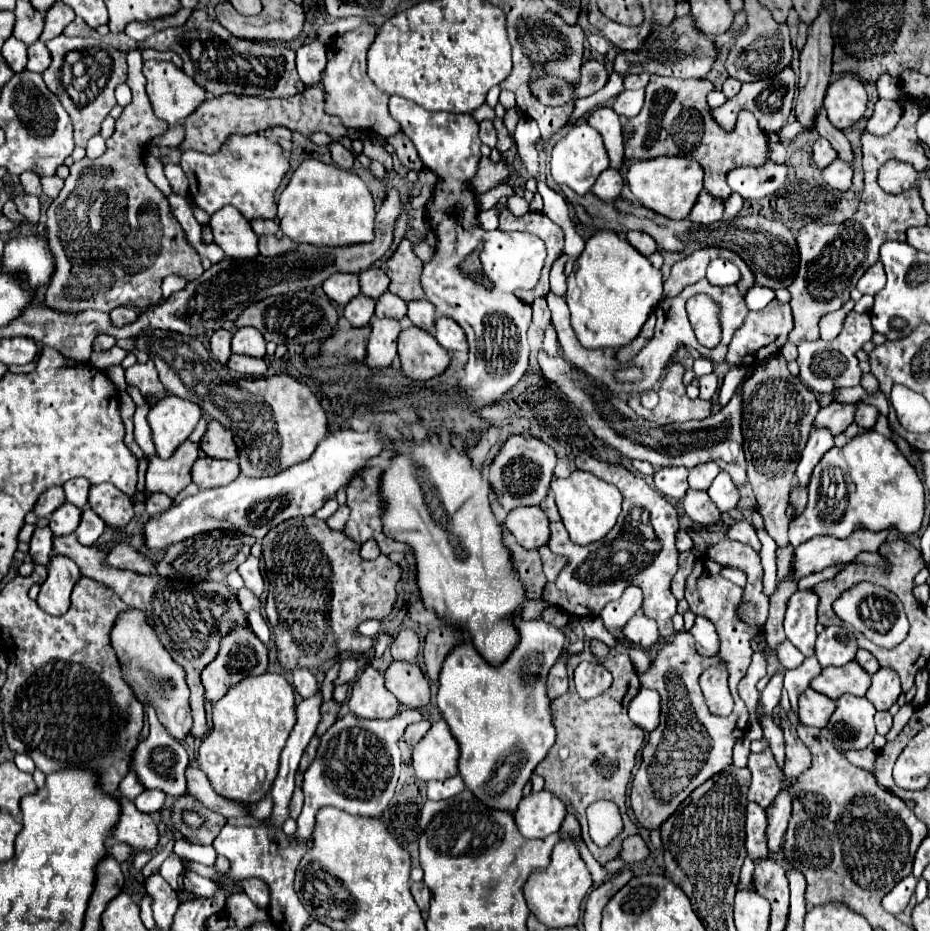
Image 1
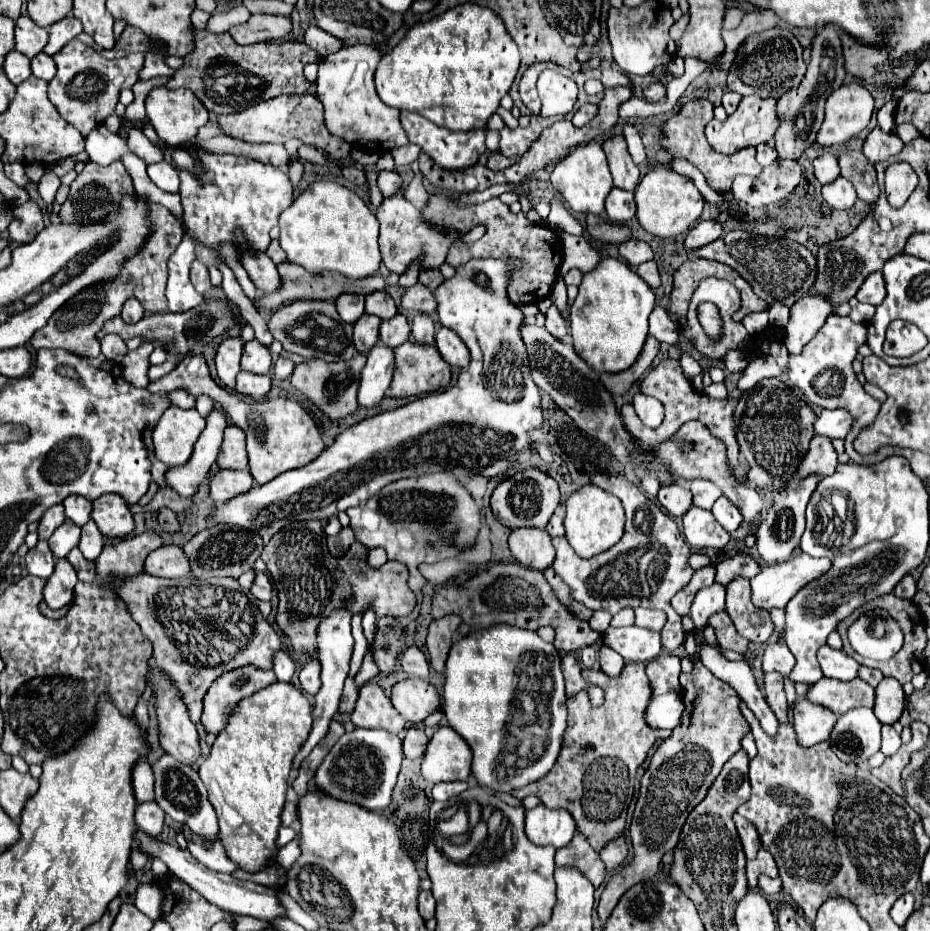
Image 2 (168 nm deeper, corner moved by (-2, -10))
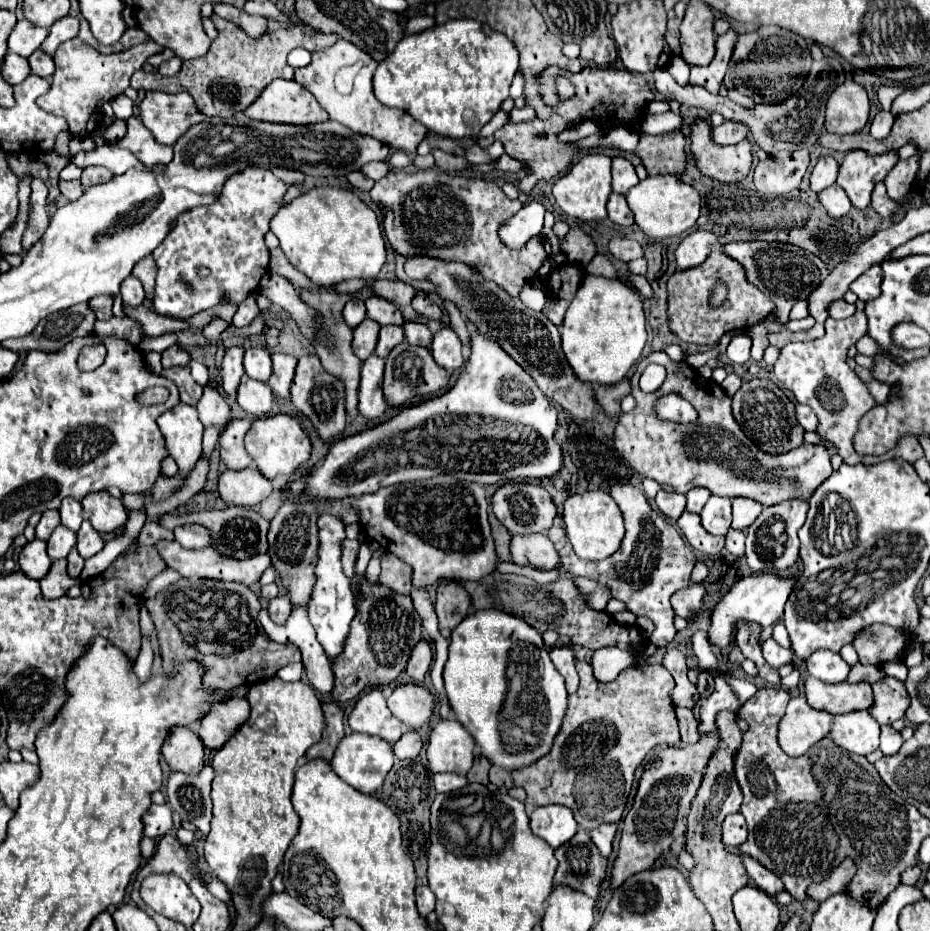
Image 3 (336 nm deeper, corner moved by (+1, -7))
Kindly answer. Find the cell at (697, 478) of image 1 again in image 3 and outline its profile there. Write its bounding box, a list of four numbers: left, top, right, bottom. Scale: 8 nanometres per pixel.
[687,488,711,514]

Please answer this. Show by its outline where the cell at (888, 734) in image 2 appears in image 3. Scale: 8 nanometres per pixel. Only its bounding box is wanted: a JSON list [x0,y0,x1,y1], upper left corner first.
[879,726,905,754]

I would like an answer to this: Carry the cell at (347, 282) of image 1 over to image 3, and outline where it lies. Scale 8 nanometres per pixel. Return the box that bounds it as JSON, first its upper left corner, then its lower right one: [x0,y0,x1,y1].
[343,300,367,328]

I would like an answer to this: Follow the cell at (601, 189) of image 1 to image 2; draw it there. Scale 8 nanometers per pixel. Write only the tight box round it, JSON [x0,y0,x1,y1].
[606,189,636,223]

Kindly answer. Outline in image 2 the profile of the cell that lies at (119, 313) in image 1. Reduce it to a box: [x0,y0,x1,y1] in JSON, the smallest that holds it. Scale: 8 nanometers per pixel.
[120,299,144,323]

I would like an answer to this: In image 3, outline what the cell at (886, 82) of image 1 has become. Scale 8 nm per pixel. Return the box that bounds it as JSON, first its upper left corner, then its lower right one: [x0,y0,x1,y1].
[869,110,895,140]

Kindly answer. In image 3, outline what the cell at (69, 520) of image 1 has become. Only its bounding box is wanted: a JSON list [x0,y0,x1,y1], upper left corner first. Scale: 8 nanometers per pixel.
[47,526,77,560]

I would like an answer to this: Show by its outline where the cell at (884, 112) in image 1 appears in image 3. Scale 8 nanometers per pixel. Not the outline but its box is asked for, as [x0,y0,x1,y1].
[837,150,897,210]

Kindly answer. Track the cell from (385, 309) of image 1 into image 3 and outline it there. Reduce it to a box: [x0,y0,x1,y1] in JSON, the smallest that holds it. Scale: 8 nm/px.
[375,326,405,358]

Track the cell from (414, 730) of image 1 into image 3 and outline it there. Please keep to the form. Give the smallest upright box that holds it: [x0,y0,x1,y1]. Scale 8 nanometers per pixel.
[393,730,423,760]

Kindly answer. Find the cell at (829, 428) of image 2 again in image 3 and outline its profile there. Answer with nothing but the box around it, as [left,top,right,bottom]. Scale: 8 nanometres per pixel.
[795,406,817,432]

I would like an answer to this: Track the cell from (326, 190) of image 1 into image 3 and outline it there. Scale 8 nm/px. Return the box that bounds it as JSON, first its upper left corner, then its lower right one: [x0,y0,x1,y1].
[271,188,387,286]

